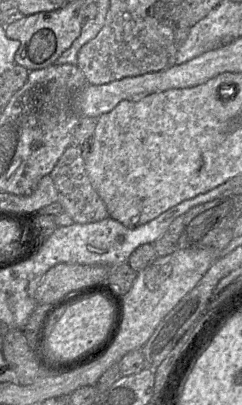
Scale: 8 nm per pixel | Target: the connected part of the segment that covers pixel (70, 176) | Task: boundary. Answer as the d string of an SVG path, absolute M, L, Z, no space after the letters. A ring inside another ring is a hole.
M69 145L65 149L55 167L50 172L50 176L57 190L57 201L61 204L63 211L75 223L91 223L109 217L105 203L93 188L88 177L80 145Z

